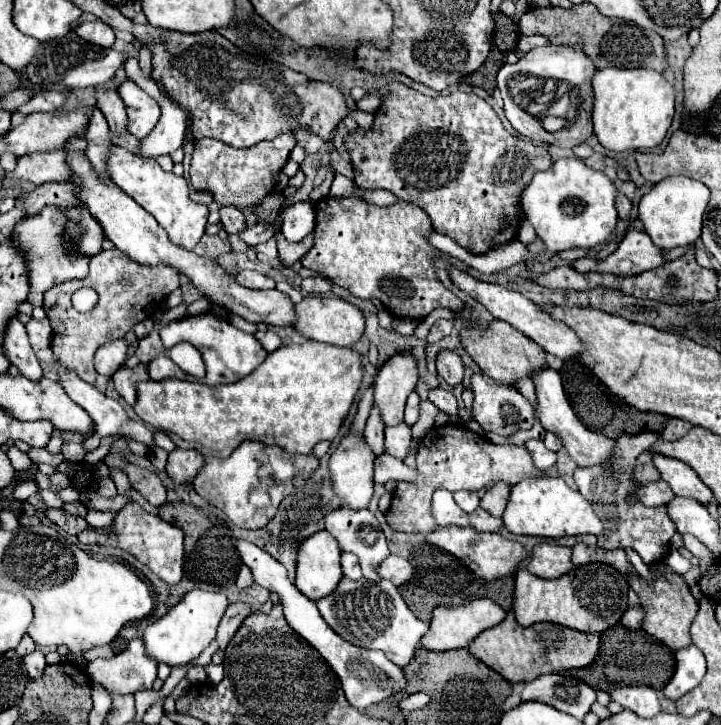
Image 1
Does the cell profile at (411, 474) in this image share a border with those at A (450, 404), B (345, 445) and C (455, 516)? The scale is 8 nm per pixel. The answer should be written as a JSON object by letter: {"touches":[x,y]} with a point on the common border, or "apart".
{"A":"apart","B":{"touches":[373,470]},"C":"apart"}

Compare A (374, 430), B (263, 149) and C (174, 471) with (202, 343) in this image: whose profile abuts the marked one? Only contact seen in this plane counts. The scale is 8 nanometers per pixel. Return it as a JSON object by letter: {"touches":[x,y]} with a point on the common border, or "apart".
{"A":"apart","B":"apart","C":"apart"}

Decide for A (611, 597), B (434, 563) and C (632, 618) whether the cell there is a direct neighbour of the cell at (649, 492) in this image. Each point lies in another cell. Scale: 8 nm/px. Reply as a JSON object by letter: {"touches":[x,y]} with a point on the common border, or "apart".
{"A":"apart","B":"apart","C":"apart"}

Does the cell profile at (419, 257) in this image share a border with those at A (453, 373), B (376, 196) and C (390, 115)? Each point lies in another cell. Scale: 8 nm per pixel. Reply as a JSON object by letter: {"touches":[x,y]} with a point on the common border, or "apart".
{"A":"apart","B":{"touches":[377,204]},"C":{"touches":[421,209]}}

